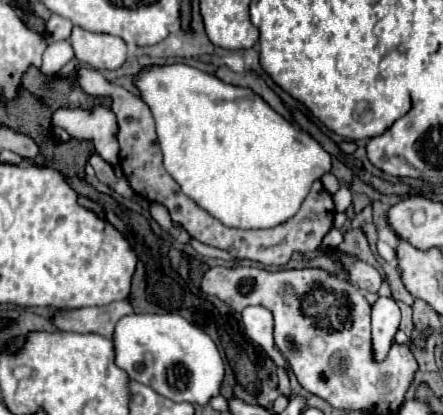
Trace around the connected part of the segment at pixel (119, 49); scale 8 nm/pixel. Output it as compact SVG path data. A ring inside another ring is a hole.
M74 27L70 35L76 59L92 69L118 69L126 61L126 43L120 37L90 33L82 27Z

